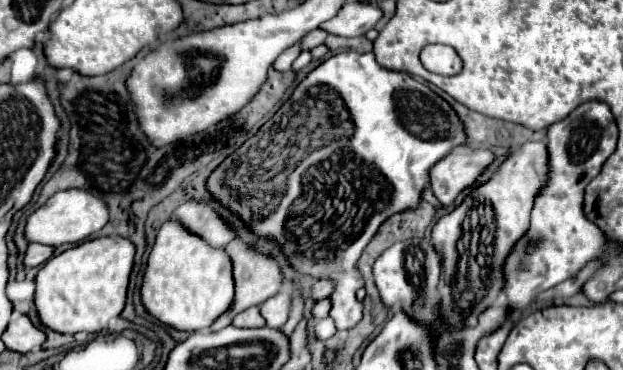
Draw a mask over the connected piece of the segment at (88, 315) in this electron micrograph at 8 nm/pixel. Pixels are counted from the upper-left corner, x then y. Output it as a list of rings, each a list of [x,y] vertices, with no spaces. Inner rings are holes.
[[[98,237],[52,257],[36,275],[36,309],[40,321],[60,333],[106,329],[126,305],[136,245],[124,237]]]

